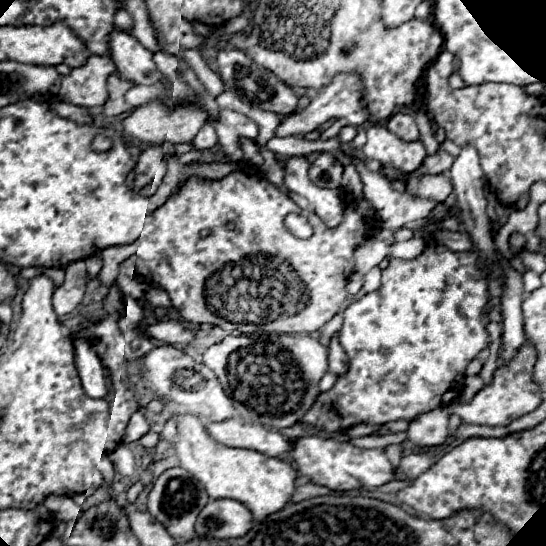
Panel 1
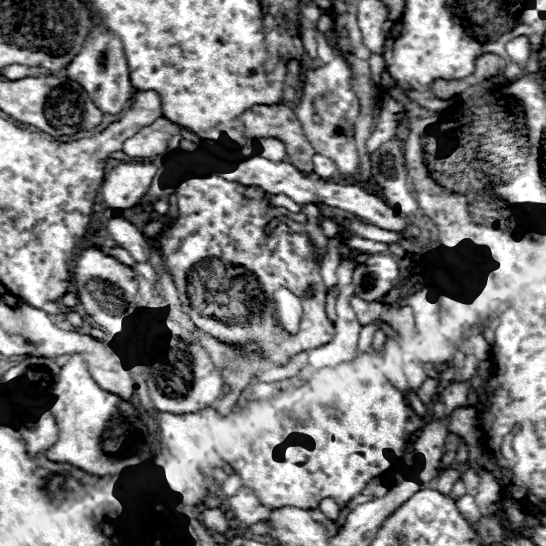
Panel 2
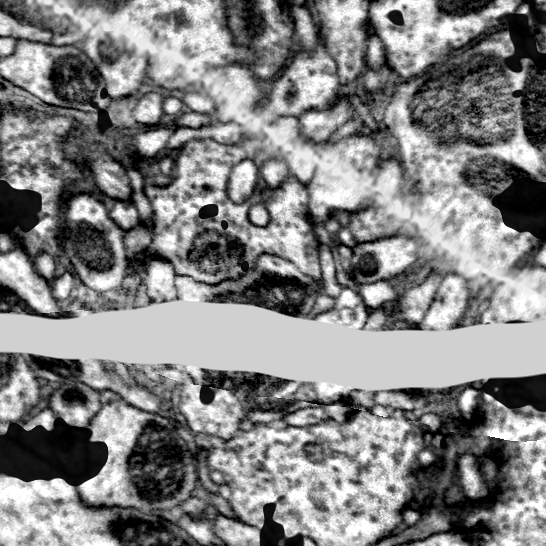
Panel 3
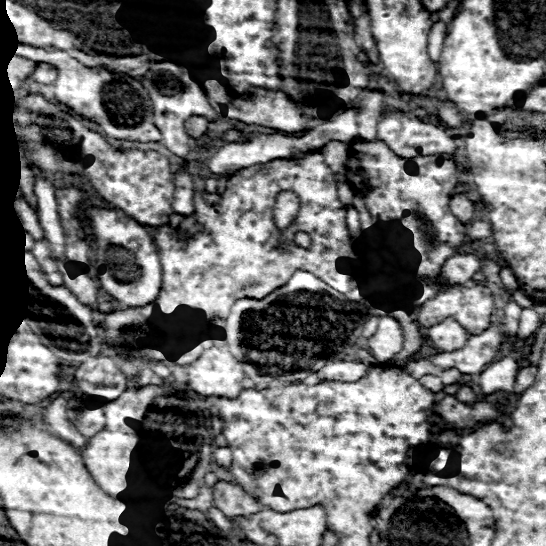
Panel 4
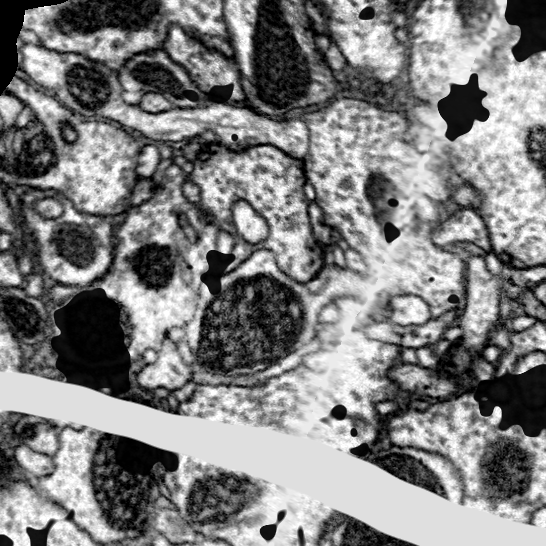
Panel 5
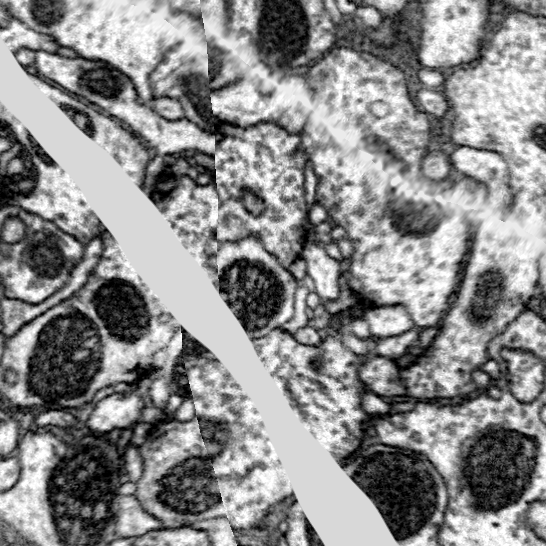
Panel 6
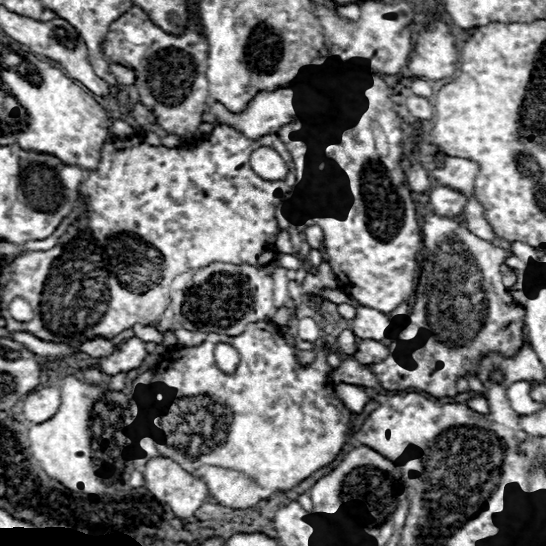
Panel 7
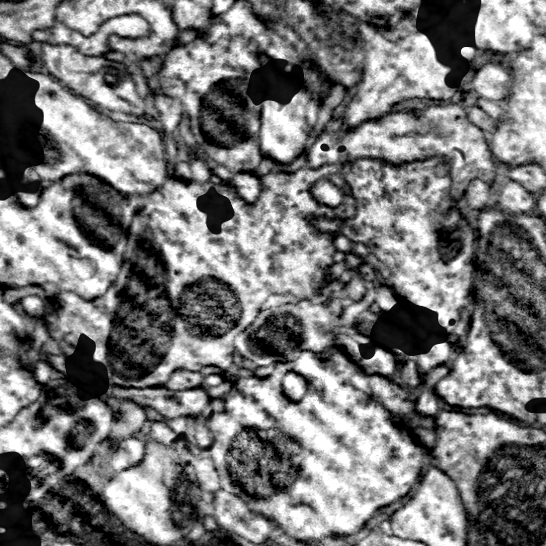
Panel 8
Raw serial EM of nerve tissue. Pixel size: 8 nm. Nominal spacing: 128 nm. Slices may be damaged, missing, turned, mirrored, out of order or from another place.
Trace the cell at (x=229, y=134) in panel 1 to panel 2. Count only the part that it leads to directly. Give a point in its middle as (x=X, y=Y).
(x=328, y=112)

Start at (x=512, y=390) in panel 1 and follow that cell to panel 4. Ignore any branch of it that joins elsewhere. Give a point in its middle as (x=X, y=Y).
(x=304, y=530)

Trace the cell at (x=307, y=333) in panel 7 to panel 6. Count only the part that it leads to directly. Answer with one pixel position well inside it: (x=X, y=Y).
(x=308, y=336)

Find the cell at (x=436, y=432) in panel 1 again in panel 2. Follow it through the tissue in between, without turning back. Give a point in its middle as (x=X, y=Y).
(x=245, y=507)

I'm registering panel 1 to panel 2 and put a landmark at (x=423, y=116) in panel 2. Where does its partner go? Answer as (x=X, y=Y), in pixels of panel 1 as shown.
(x=244, y=28)

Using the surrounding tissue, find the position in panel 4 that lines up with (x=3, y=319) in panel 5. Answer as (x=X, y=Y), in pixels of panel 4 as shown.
(x=41, y=329)

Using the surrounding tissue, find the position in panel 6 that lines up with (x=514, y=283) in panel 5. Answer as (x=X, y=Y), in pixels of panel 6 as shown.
(x=525, y=265)

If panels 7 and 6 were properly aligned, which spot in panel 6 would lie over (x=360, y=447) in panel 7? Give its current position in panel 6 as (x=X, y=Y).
(x=383, y=449)

